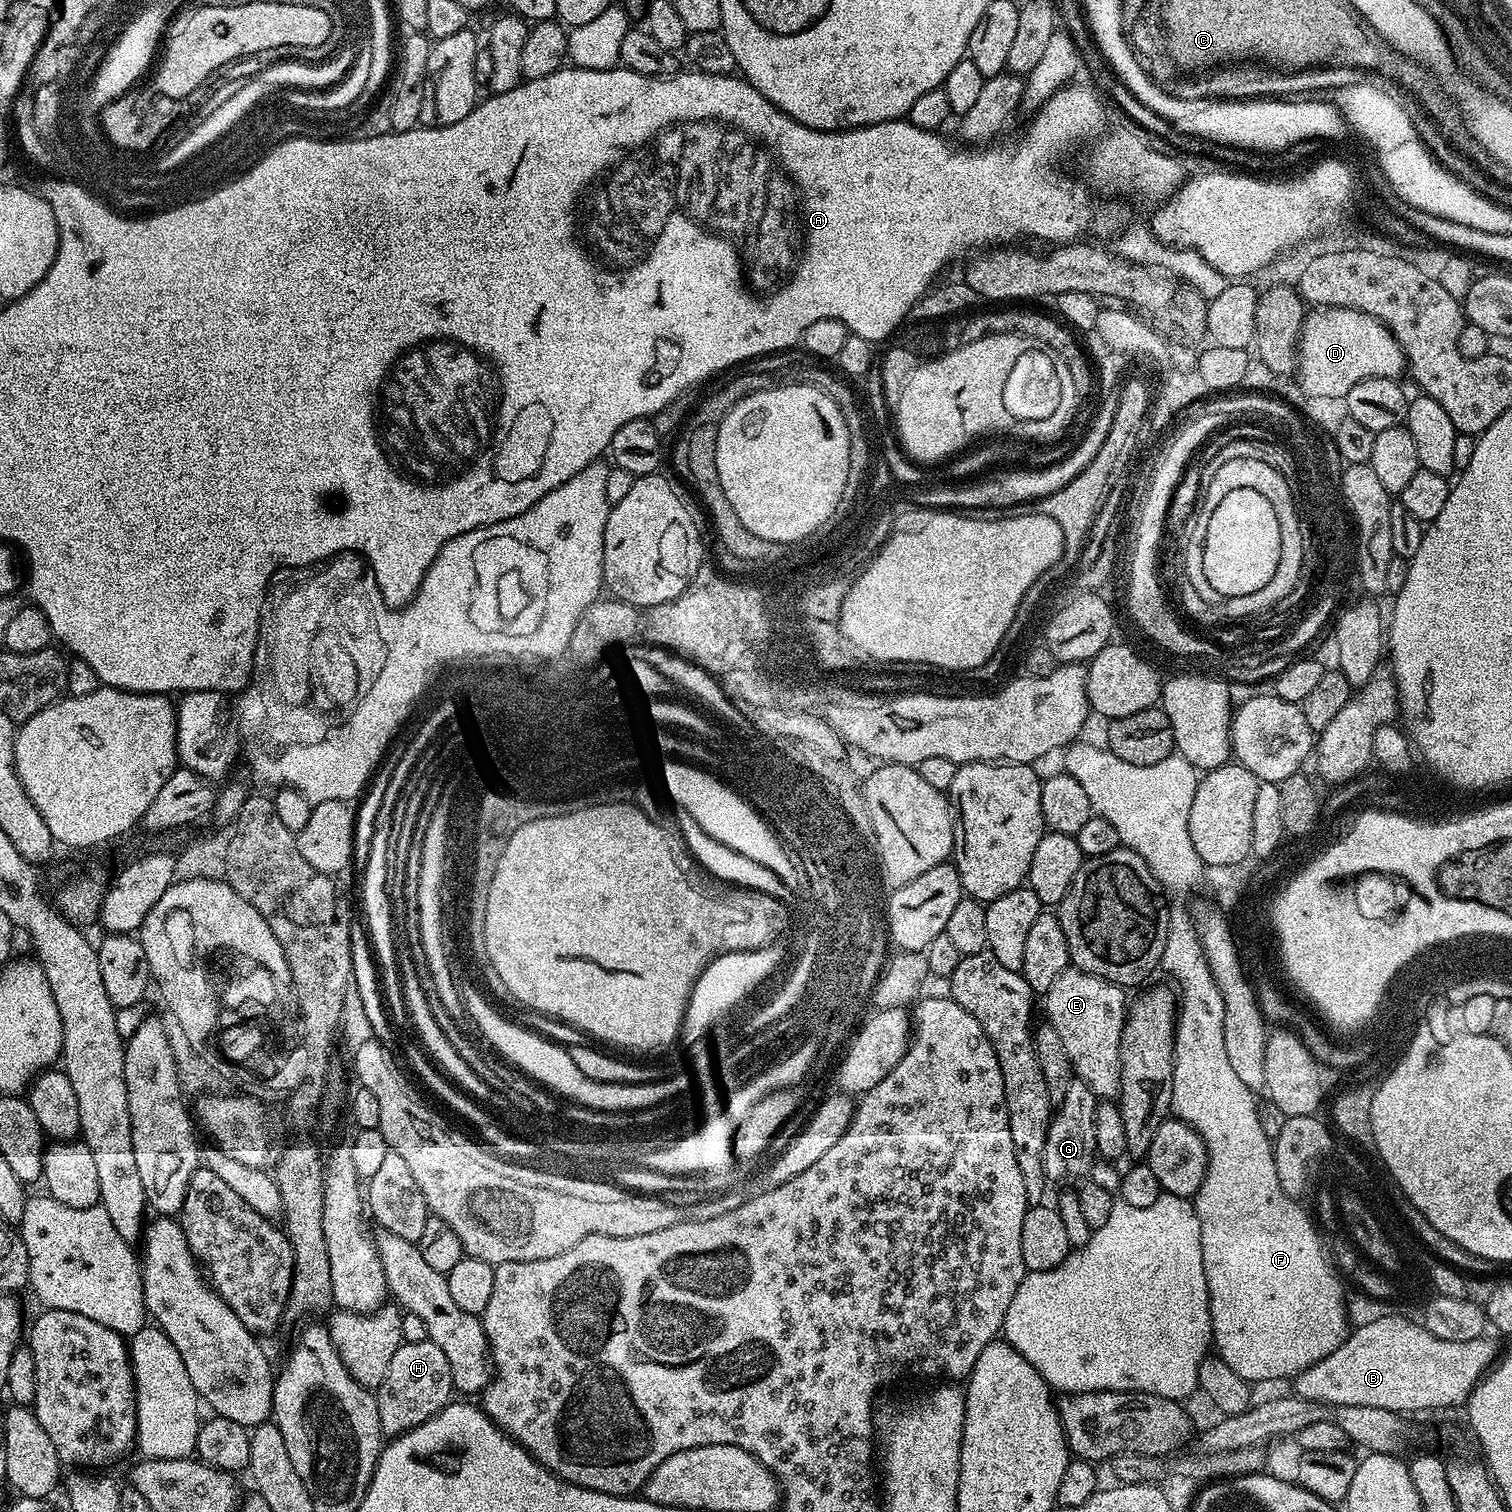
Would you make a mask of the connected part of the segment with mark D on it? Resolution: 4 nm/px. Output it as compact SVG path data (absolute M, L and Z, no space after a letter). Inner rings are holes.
M1313 307L1305 315L1298 351L1298 367L1294 376L1300 379L1305 397L1344 397L1360 380L1371 376L1405 375L1406 361L1400 343L1382 323L1356 308Z

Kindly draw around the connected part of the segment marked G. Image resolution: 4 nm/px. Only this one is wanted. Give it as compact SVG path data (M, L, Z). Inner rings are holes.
M1074 1078L1070 1082L1070 1086L1066 1086L1066 1098L1062 1098L1062 1102L1055 1109L1051 1122L1048 1123L1048 1133L1046 1134L1046 1150L1044 1151L1044 1154L1042 1156L1044 1174L1045 1174L1045 1177L1047 1177L1049 1181L1051 1181L1051 1183L1052 1183L1052 1180L1056 1184L1064 1184L1067 1182L1067 1180L1077 1179L1076 1181L1079 1181L1081 1178L1084 1178L1084 1177L1079 1178L1079 1176L1086 1175L1087 1172L1091 1170L1092 1163L1094 1162L1097 1163L1098 1157L1096 1155L1096 1143L1094 1142L1094 1114L1096 1113L1097 1103L1098 1103L1098 1098L1090 1090L1090 1086L1086 1086L1085 1084L1083 1084L1081 1080L1077 1080Z

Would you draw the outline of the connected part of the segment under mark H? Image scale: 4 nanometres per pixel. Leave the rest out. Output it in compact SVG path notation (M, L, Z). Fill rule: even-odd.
M430 1339L400 1344L398 1350L394 1350L394 1358L390 1358L386 1378L382 1378L374 1395L378 1402L380 1431L385 1437L395 1438L441 1412L453 1399L450 1362L446 1362L446 1354Z

